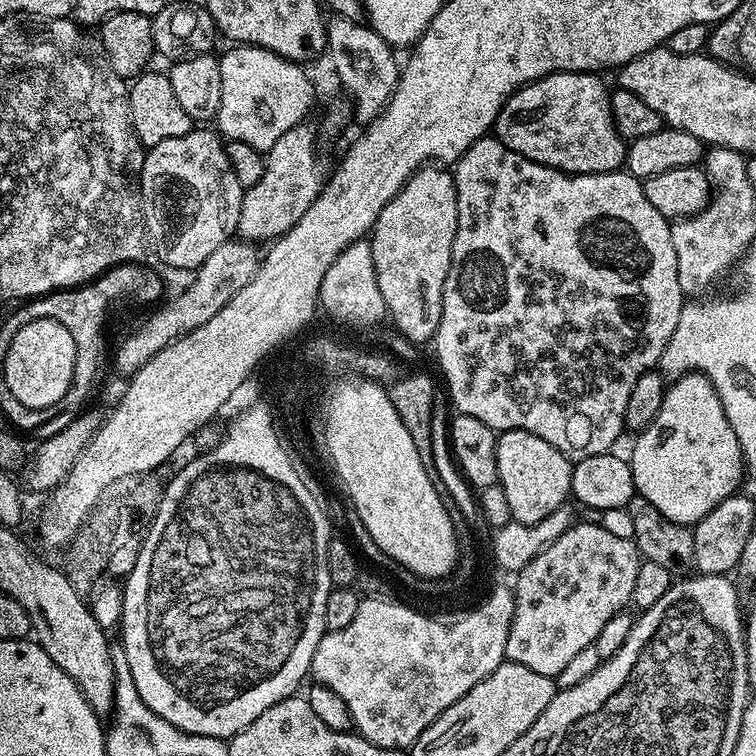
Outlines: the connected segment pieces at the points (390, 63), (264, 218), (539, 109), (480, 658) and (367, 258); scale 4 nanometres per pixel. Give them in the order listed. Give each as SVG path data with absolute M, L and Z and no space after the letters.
M333 15L327 21L326 31L327 59L332 59L332 68L336 71L336 76L340 79L341 86L348 91L346 96L355 119L360 119L361 125L367 126L388 105L388 100L396 89L396 83L400 80L402 68L398 60L396 64L397 53L392 45L386 43L371 26L364 22Z
M305 122L286 130L272 148L267 149L264 157L262 178L254 186L246 189L242 198L240 221L236 227L242 241L271 242L278 236L284 236L310 210L314 198L318 198L324 189L326 172L320 165L320 156L316 153L316 132Z
M555 72L525 84L500 107L494 125L495 139L526 159L556 168L559 172L581 176L617 171L624 163L626 141L614 126L608 101L610 92L604 89L600 79L599 75L591 72Z
M511 587L496 588L477 608L468 608L465 612L448 612L445 616L423 616L422 613L415 612L414 609L407 608L404 604L395 604L392 600L372 599L376 598L361 599L358 606L358 614L354 614L354 619L351 620L350 626L346 626L342 630L334 630L333 632L325 631L324 637L318 642L318 650L314 650L310 676L315 683L325 684L330 690L334 690L334 694L338 694L338 698L342 698L342 702L346 702L346 710L350 710L352 728L359 735L365 736L370 742L374 742L374 746L408 750L411 749L412 743L442 713L450 710L450 706L454 706L454 702L458 702L458 698L462 698L462 694L466 694L466 690L478 686L478 682L482 682L482 678L486 678L499 664L504 663L506 659L504 655L506 638L510 634L510 624L514 618L516 598Z
M367 239L354 241L326 270L326 278L322 278L320 287L319 307L324 308L340 324L353 324L356 328L368 328L371 324L376 324L380 319L388 316L386 298L382 298L382 290L378 290L378 278L374 270L374 258L372 257L372 246Z

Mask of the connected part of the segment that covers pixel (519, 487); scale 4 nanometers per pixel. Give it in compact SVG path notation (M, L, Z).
M510 430L499 433L496 437L496 453L498 454L499 484L506 490L506 499L510 502L510 514L518 524L537 524L542 522L558 506L569 499L572 487L572 464L550 442L542 442L529 432Z

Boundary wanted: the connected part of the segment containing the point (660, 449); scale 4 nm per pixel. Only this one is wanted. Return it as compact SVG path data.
M688 372L667 385L654 422L635 440L630 463L637 493L679 524L696 525L718 502L737 495L746 475L740 439L726 418L718 390L701 372Z

